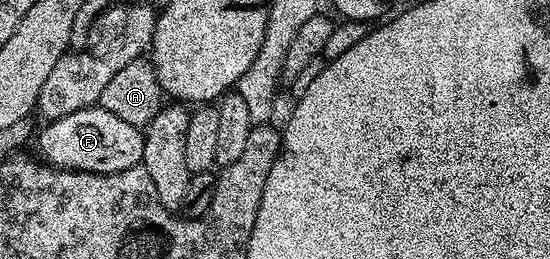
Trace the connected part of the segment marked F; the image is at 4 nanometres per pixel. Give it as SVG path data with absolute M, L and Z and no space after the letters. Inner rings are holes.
M84 108L65 118L49 121L44 127L37 135L36 143L40 148L39 155L53 167L66 168L68 171L116 173L143 163L144 132L132 123L123 122L105 108Z

